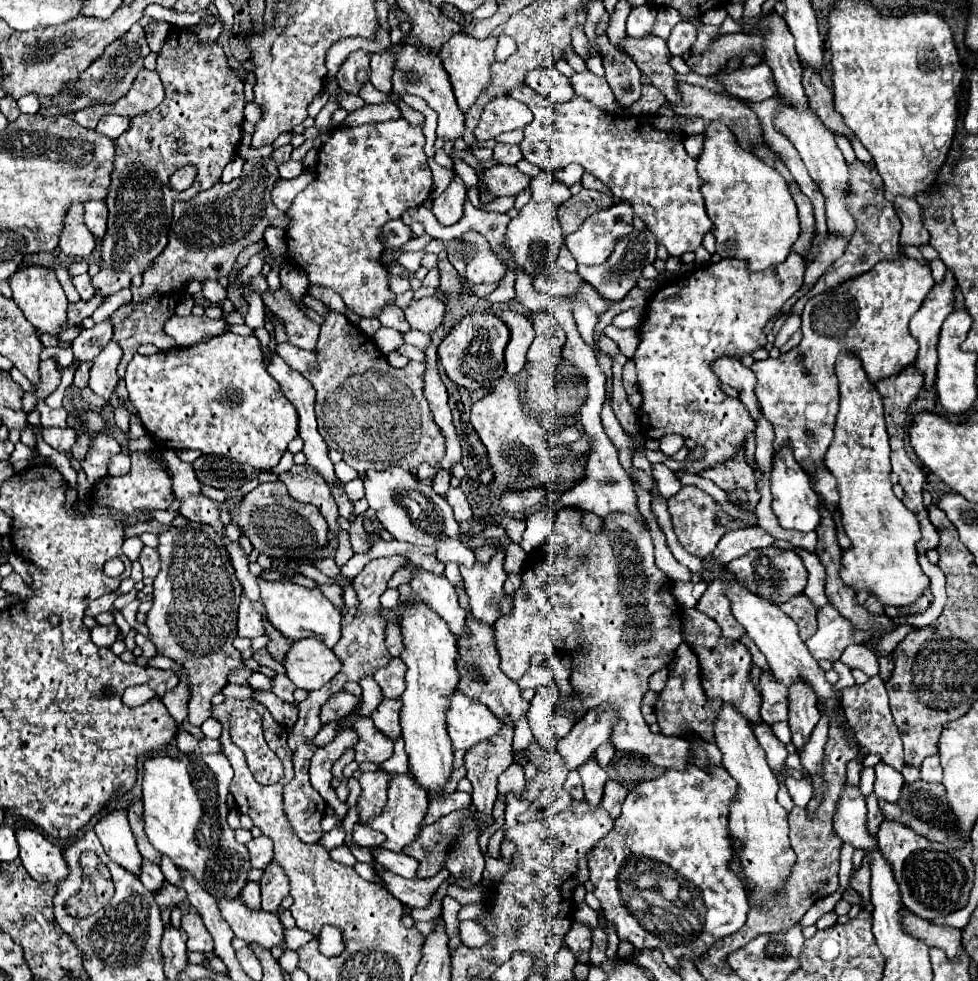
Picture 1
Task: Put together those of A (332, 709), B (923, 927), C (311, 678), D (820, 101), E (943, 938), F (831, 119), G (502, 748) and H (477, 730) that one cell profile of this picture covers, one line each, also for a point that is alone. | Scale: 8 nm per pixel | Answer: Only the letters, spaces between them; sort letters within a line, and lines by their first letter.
A
B E
C
D F
G
H

